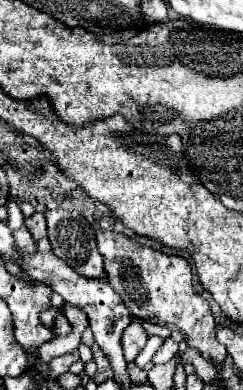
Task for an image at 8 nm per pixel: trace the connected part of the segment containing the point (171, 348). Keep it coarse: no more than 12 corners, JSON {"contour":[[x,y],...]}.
{"contour":[[166,338],[154,354],[154,364],[166,364],[176,352],[178,344]]}

